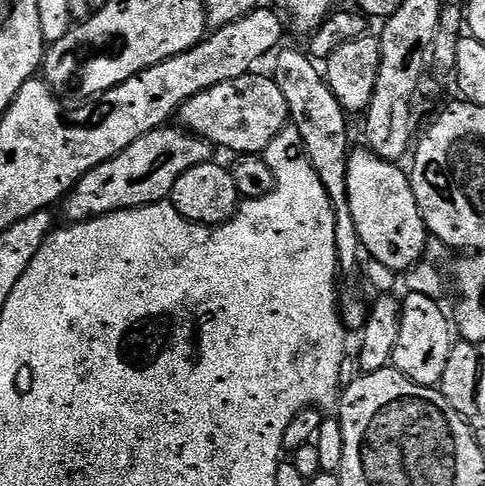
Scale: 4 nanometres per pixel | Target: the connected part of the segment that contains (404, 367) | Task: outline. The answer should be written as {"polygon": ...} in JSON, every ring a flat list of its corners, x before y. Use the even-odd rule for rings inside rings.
{"polygon":[[407,293,401,299,402,316,400,318,400,336,392,359,393,369,400,371,408,380,421,386,437,387,444,376,444,367,448,365,448,356,452,345,452,322,446,319,439,303,428,296]]}

